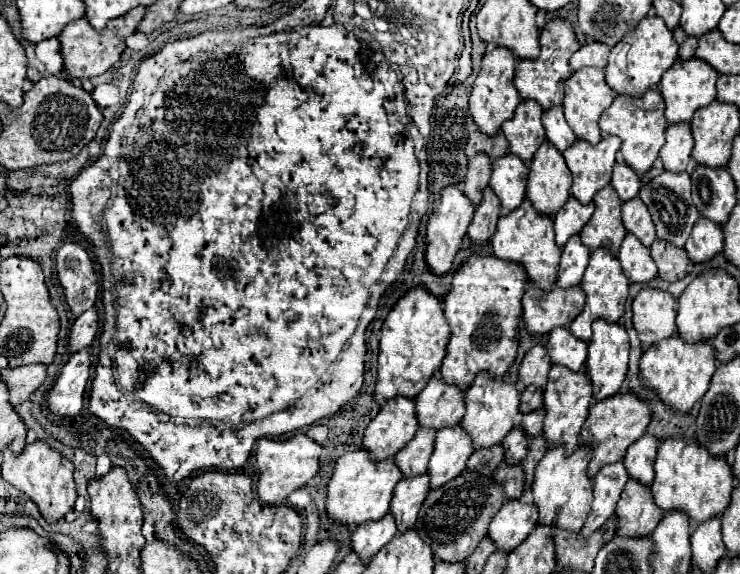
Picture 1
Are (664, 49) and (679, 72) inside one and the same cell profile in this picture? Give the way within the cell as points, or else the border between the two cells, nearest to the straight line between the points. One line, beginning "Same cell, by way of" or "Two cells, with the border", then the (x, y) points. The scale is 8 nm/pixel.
Two cells, with the border (657, 88), (658, 83), (660, 83), (660, 81), (662, 80), (663, 74), (679, 58)

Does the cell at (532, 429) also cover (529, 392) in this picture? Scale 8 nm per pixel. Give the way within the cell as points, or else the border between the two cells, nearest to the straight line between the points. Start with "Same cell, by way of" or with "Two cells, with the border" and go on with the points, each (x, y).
Two cells, with the border (522, 415), (530, 414), (532, 413), (532, 411), (537, 411), (544, 408)

